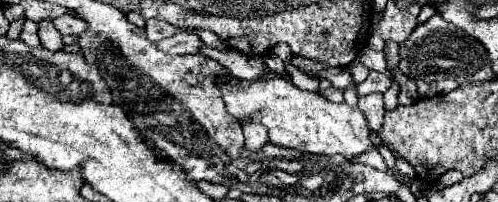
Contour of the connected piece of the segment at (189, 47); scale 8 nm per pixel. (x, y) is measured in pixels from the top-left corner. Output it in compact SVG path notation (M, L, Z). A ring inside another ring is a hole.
M181 30L177 36L171 36L169 40L161 40L161 44L157 46L169 54L199 54L203 42L199 40L197 34Z

